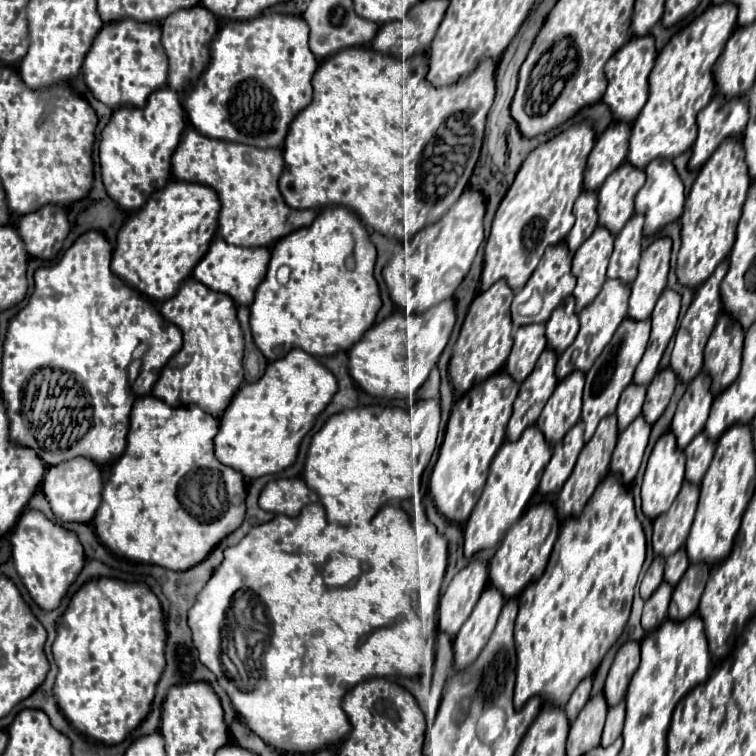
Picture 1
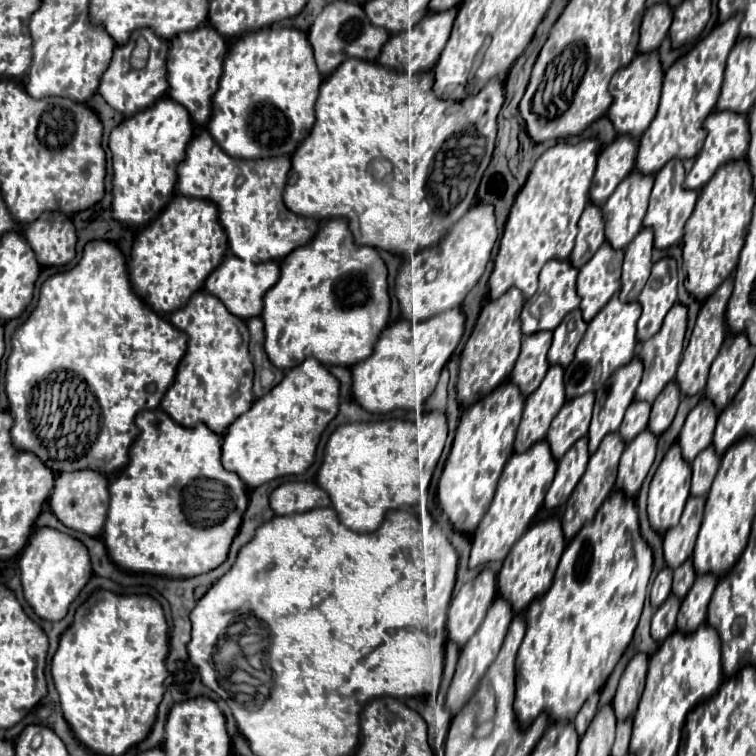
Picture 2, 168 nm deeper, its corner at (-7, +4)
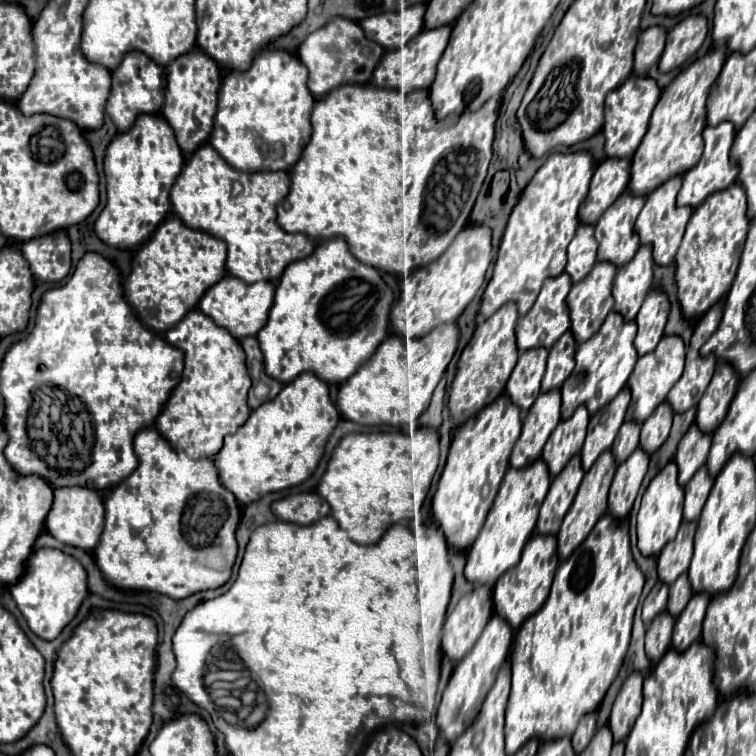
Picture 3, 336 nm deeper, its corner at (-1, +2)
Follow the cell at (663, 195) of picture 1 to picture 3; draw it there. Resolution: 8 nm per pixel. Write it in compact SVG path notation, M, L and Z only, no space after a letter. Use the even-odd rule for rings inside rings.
M675 175L671 179L667 179L663 185L659 185L657 189L653 189L647 197L645 197L645 207L641 209L637 223L635 223L635 231L641 237L641 243L649 243L653 247L653 259L657 265L671 265L677 253L677 247L681 243L685 225L693 213L691 207L677 207L675 197L677 191L681 187L681 175Z

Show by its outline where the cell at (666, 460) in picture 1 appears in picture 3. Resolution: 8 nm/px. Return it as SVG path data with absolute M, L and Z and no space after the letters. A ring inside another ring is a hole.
M669 461L649 483L641 499L641 509L637 515L637 539L639 551L643 555L659 555L661 547L677 535L677 527L683 519L683 487L677 481L677 465Z

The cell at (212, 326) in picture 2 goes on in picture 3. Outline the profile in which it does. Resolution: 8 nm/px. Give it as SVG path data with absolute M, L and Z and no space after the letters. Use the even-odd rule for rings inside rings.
M191 309L165 333L165 339L185 353L185 367L183 379L171 391L155 427L159 425L159 433L177 451L195 457L213 457L221 449L223 437L241 427L251 413L247 405L251 377L245 365L245 351L227 329L215 325L215 321L199 309Z

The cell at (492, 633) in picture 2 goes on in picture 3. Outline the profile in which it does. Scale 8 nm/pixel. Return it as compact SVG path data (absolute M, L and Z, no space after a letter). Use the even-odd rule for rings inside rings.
M493 615L493 619L489 619L485 631L481 633L473 649L455 665L453 675L443 691L441 705L437 709L437 725L449 743L453 743L453 739L457 739L457 735L461 735L461 731L465 731L465 727L469 727L471 721L475 719L489 687L493 685L493 679L501 663L509 655L511 641L513 641L513 629L509 627L509 623L505 623L505 619L501 619L499 615Z

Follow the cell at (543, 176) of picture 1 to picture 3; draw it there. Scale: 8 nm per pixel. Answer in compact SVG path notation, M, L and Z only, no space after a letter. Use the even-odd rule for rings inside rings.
M589 151L551 153L537 169L513 207L493 267L493 277L483 293L481 315L489 317L503 303L515 301L525 315L535 303L543 279L561 275L567 263L567 245L579 225L579 205L583 203L593 175L593 157Z

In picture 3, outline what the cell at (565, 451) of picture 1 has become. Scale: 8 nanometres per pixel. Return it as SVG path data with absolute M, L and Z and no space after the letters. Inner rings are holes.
M573 455L571 461L565 465L565 469L551 482L549 493L539 511L537 533L557 535L561 519L565 517L565 511L573 503L573 497L583 479L583 473L585 471L581 467L581 455Z

